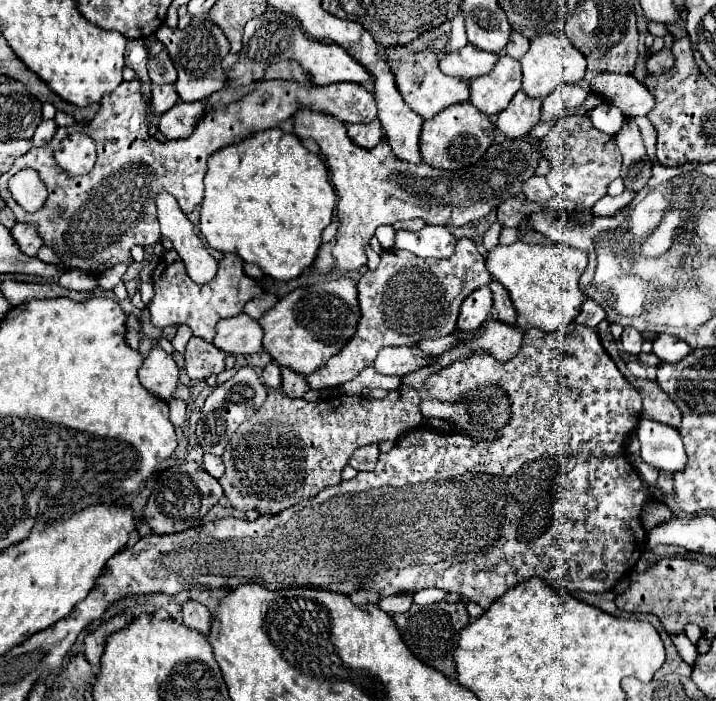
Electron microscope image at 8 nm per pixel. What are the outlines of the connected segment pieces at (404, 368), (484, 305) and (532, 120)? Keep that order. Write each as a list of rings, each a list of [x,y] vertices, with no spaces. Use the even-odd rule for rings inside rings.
[[[383,347],[375,359],[375,369],[383,375],[405,377],[425,365],[435,357],[423,353],[419,347]]]
[[[479,287],[475,293],[471,293],[463,305],[457,319],[459,331],[475,331],[479,329],[491,315],[493,309],[493,297],[489,287]]]
[[[517,91],[509,107],[497,115],[497,127],[511,139],[525,137],[541,117],[541,99],[531,99]]]

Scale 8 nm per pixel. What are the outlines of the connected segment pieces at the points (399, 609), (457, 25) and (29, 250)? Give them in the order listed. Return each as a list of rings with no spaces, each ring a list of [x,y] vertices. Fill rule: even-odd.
[[[399,593],[399,595],[391,595],[391,597],[383,597],[379,601],[379,609],[383,609],[389,615],[395,615],[395,613],[405,613],[411,607],[411,603],[413,603],[411,595]]]
[[[459,13],[453,21],[451,21],[451,39],[447,41],[447,47],[443,49],[443,53],[451,53],[457,51],[461,47],[467,45],[467,37],[465,37],[465,27],[463,27],[463,15]]]
[[[15,223],[11,233],[15,235],[15,241],[25,255],[37,255],[39,247],[43,245],[43,239],[39,237],[37,229],[29,223]]]

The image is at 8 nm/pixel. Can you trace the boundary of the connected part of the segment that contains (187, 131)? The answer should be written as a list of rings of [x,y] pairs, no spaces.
[[[179,101],[169,111],[159,115],[157,127],[167,139],[185,139],[193,133],[203,111],[205,111],[205,107],[199,101],[195,101],[195,103]]]

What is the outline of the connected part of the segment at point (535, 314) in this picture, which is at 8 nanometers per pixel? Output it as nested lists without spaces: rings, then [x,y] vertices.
[[[513,243],[513,245],[497,245],[495,249],[489,251],[487,255],[487,269],[493,275],[493,279],[497,279],[511,295],[511,301],[517,309],[517,325],[521,329],[531,329],[531,327],[539,327],[547,333],[557,331],[565,325],[569,325],[581,311],[581,303],[585,301],[583,291],[579,289],[579,277],[587,267],[587,255],[585,251],[573,249],[569,245],[563,243],[555,243],[555,245],[531,245],[531,243]]]

